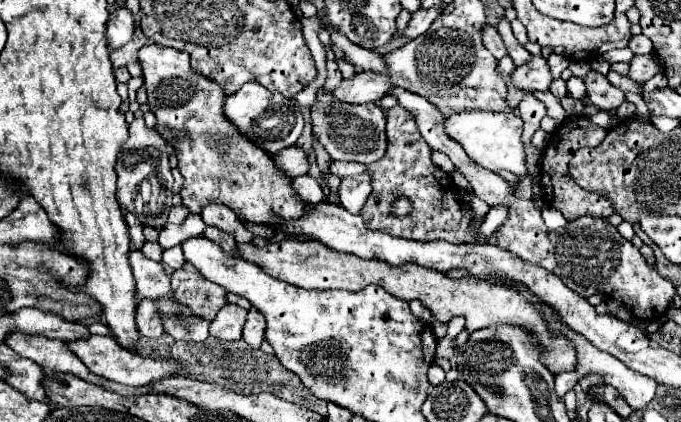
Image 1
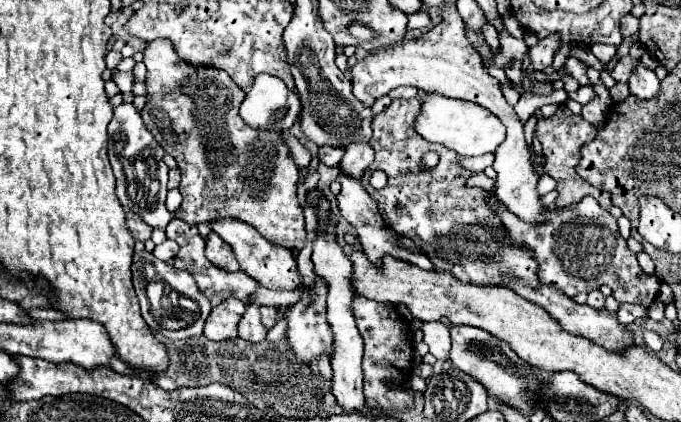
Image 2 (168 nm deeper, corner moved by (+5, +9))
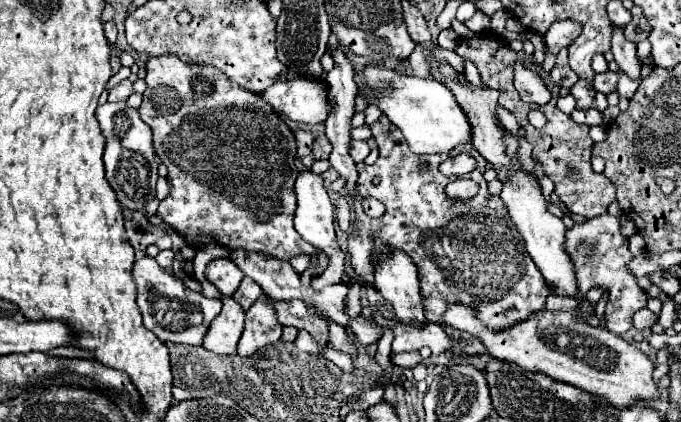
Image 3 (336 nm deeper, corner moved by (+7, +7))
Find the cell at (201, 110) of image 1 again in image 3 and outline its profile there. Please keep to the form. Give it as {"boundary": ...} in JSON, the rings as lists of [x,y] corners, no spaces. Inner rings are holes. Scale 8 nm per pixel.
{"boundary":[[[157,56],[147,60],[147,90],[139,106],[139,116],[153,130],[155,154],[167,166],[169,194],[159,202],[159,218],[179,232],[185,242],[201,250],[209,244],[221,244],[231,250],[243,248],[267,258],[291,260],[293,256],[315,256],[317,248],[303,242],[293,228],[293,214],[297,208],[295,198],[295,136],[277,112],[261,94],[249,92],[231,82],[215,66],[185,64],[177,56]]]}

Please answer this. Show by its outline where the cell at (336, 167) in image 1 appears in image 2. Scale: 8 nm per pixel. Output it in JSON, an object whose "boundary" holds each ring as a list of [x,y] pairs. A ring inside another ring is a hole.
{"boundary":[[[323,146],[319,148],[319,160],[325,166],[337,166],[337,162],[343,158],[343,150],[341,148],[331,148],[331,146]]]}

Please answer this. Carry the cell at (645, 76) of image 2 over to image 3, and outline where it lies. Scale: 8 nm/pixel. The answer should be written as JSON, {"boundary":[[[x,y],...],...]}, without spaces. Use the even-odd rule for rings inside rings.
{"boundary":[[[611,24],[613,28],[613,36],[611,36],[611,52],[615,56],[615,62],[619,64],[619,68],[633,80],[641,78],[641,66],[637,60],[637,46],[633,42],[629,42],[623,36],[623,28]]]}

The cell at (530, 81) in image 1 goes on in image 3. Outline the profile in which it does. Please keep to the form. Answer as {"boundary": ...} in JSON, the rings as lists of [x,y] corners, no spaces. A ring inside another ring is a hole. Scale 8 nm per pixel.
{"boundary":[[[559,20],[559,22],[551,24],[547,34],[543,36],[543,42],[551,54],[557,54],[561,48],[567,48],[569,44],[573,44],[573,40],[581,34],[581,30],[583,28],[579,22]]]}

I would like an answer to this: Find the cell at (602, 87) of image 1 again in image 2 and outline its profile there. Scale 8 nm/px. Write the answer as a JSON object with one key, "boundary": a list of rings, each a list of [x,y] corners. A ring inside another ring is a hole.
{"boundary":[[[569,58],[569,60],[565,62],[565,68],[567,68],[567,72],[569,72],[573,78],[579,80],[581,86],[587,86],[587,84],[589,84],[587,66],[585,66],[581,60],[577,60],[577,58]]]}

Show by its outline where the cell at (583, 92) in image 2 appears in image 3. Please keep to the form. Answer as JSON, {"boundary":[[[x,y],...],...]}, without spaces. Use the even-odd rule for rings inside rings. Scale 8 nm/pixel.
{"boundary":[[[577,80],[577,84],[571,88],[571,94],[573,94],[575,100],[577,100],[577,108],[581,108],[581,110],[591,108],[591,104],[593,104],[593,94],[589,92],[589,88],[587,88],[585,82]]]}

